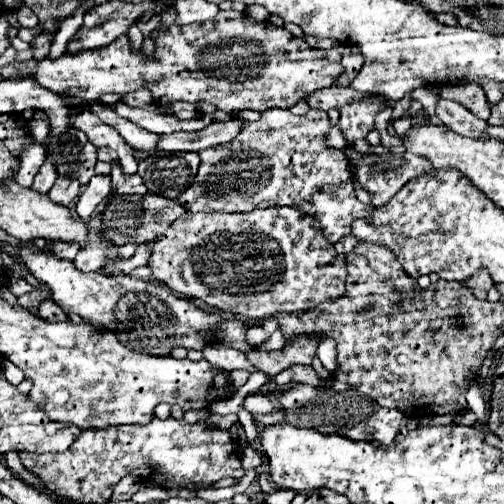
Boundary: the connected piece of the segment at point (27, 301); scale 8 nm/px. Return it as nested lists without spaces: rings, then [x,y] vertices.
[[[31,290],[29,294],[19,296],[19,298],[17,298],[17,304],[19,304],[19,306],[25,306],[27,310],[31,310],[31,308],[37,308],[39,302],[45,300],[45,298],[49,298],[47,290]]]

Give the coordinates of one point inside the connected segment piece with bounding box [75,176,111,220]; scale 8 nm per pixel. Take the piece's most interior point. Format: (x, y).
(98, 189)

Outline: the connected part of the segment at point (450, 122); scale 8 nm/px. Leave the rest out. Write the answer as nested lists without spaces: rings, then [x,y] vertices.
[[[439,98],[435,114],[441,118],[441,122],[445,126],[449,126],[453,132],[467,136],[467,138],[481,138],[487,128],[485,120],[475,118],[463,104],[459,104],[455,100]]]

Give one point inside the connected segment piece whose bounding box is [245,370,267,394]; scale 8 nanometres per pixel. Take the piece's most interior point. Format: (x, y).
(257, 379)

